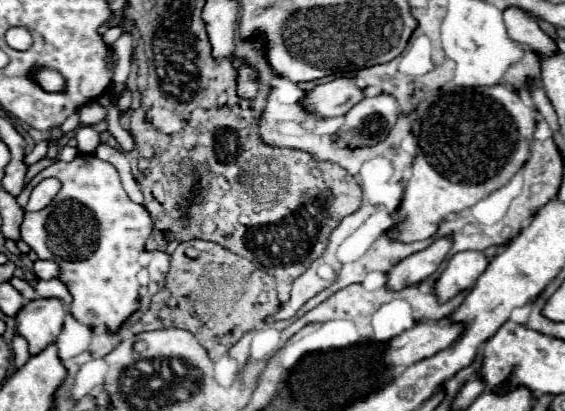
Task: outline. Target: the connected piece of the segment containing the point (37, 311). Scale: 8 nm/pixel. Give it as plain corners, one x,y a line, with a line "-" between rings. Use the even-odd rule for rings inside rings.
33,300
25,304
17,314
17,334
29,344
29,354
35,356
53,344
63,328
63,304
59,300

